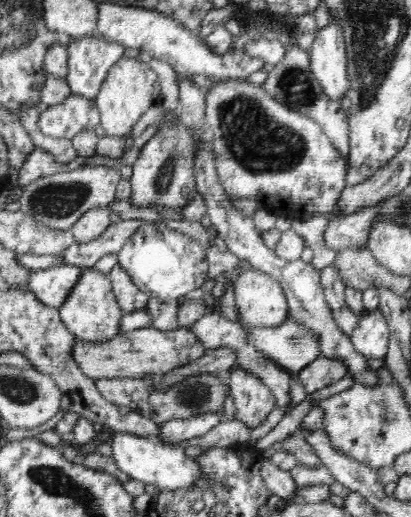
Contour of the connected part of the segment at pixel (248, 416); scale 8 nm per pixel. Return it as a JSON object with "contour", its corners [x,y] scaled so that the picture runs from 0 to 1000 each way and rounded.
{"contour":[[[572,708],[557,731],[560,764],[572,778],[572,810],[620,830],[672,787],[672,768],[616,723]]]}

